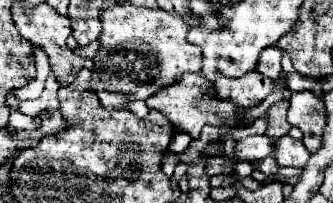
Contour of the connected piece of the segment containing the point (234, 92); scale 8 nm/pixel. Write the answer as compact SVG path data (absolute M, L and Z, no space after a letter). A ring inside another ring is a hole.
M216 72L216 80L212 84L214 98L234 102L242 108L252 108L260 104L272 92L272 80L260 76L256 72L244 74L242 78L228 78L222 72Z

